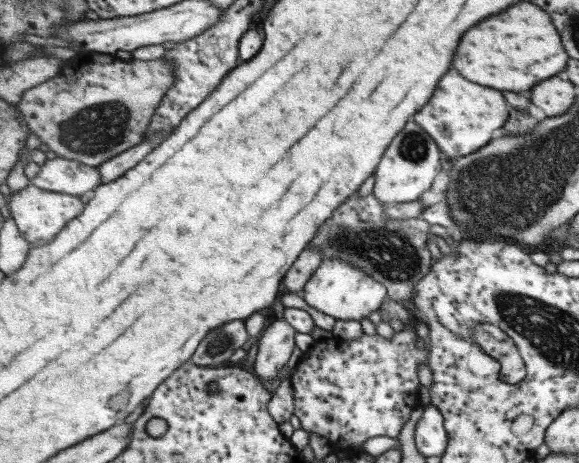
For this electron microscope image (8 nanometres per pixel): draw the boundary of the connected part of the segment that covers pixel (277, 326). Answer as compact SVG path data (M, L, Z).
M283 318L275 319L262 332L252 368L259 380L275 380L279 372L287 366L293 350L297 348L295 334L295 328Z

